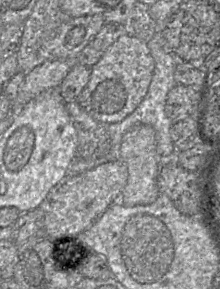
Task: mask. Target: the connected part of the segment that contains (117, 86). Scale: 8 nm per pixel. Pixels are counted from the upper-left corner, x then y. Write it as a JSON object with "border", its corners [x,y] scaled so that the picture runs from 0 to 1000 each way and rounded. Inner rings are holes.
{"border":[[[564,118],[509,149],[414,232],[405,280],[345,339],[345,356],[441,419],[500,433],[595,394],[668,322],[700,208],[668,142]]]}

